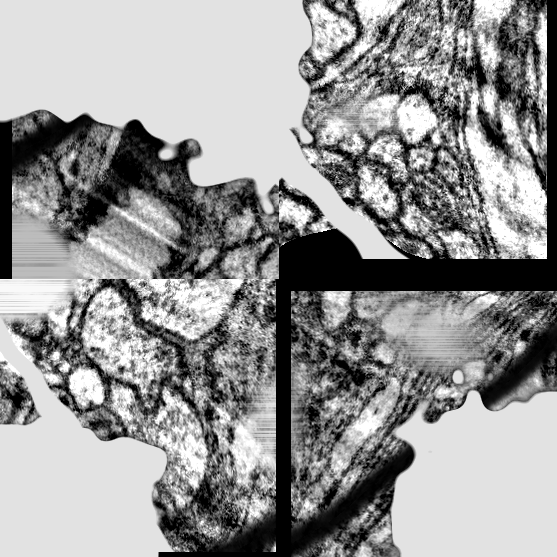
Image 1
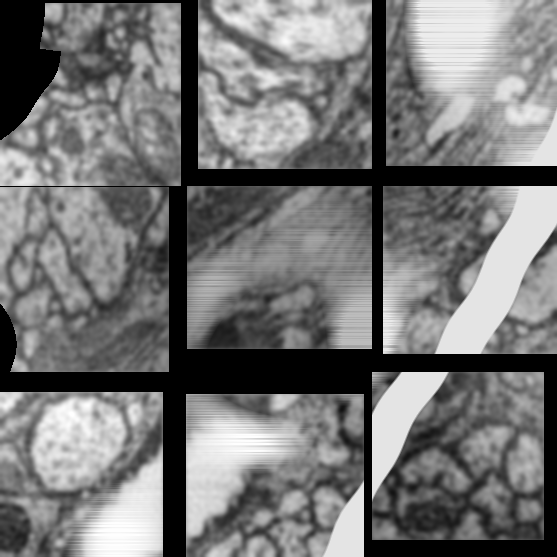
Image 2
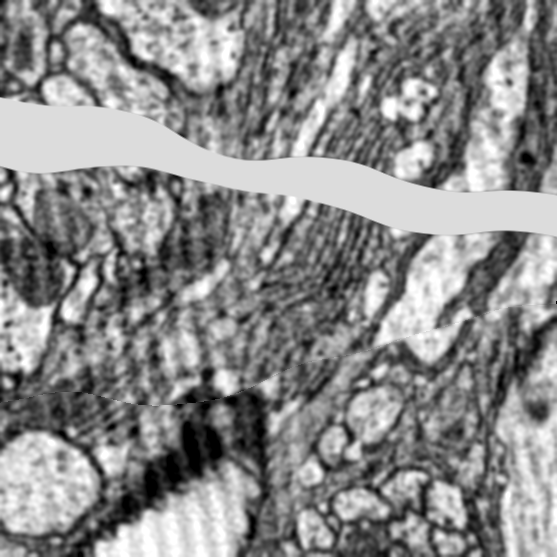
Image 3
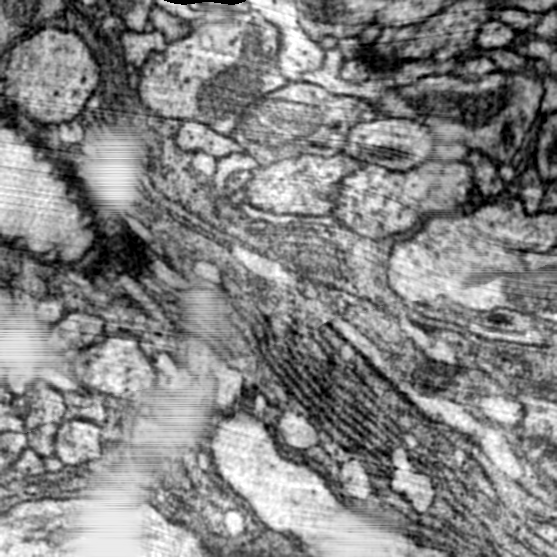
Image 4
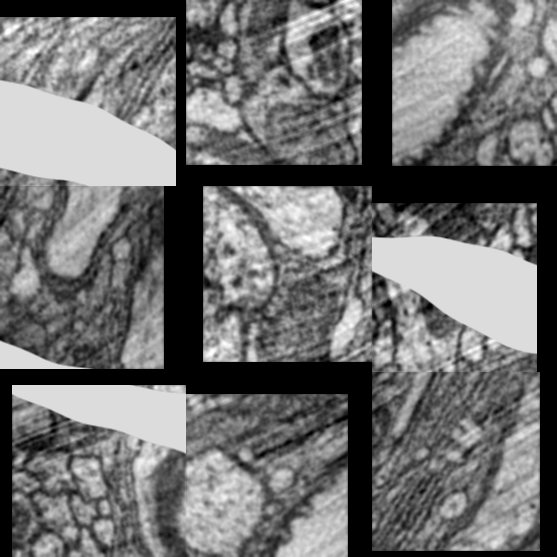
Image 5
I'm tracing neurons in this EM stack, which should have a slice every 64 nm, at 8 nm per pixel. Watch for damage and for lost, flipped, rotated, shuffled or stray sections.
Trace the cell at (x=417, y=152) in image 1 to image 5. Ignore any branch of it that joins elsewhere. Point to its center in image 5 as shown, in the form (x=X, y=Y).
(x=84, y=512)

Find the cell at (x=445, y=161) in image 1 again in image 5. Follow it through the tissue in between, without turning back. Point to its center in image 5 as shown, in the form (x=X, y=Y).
(x=103, y=533)

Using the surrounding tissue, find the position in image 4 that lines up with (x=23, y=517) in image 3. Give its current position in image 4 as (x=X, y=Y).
(x=27, y=56)

